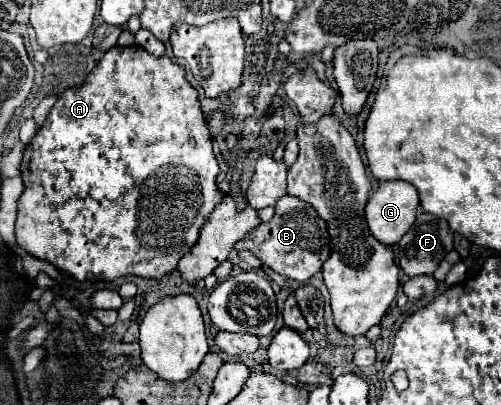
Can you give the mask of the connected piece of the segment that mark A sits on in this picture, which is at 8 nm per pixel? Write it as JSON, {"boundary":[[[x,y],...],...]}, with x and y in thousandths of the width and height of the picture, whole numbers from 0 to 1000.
{"boundary":[[[228,114],[216,123],[192,168],[176,183],[172,202],[152,217],[128,222],[112,257],[104,262],[92,301],[72,326],[64,351],[48,365],[44,390],[44,444],[48,474],[36,494],[36,543],[32,543],[32,598],[64,632],[108,652],[116,667],[136,672],[152,691],[208,691],[228,696],[248,681],[283,681],[283,686],[323,686],[331,672],[347,667],[355,642],[391,602],[403,553],[415,543],[419,523],[443,494],[443,474],[431,459],[435,400],[423,375],[423,336],[411,311],[407,281],[399,272],[395,227],[371,198],[371,178],[359,158],[343,153],[335,138],[303,138],[279,114]]]}

